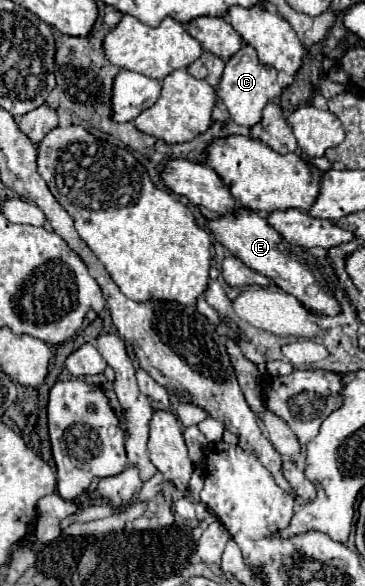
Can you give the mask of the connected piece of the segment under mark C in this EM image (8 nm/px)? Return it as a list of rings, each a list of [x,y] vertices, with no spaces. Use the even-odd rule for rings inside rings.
[[[244,46],[236,56],[232,56],[228,62],[226,62],[226,68],[224,68],[224,76],[220,80],[220,86],[218,86],[218,96],[224,100],[232,120],[240,126],[248,126],[252,128],[254,124],[262,122],[262,110],[264,106],[282,94],[282,88],[280,84],[276,82],[276,70],[274,68],[268,68],[266,64],[262,64],[256,56],[256,50],[252,46]]]

